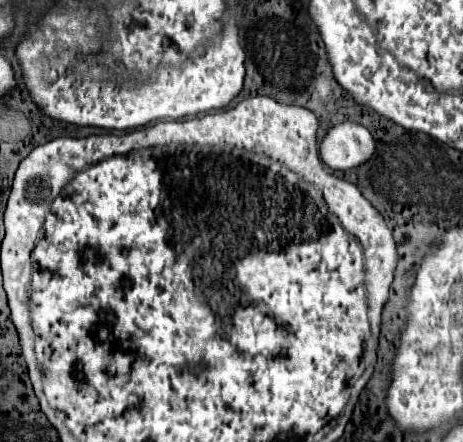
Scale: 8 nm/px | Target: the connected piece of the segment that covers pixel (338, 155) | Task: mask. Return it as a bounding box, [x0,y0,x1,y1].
[319,123,375,169]

